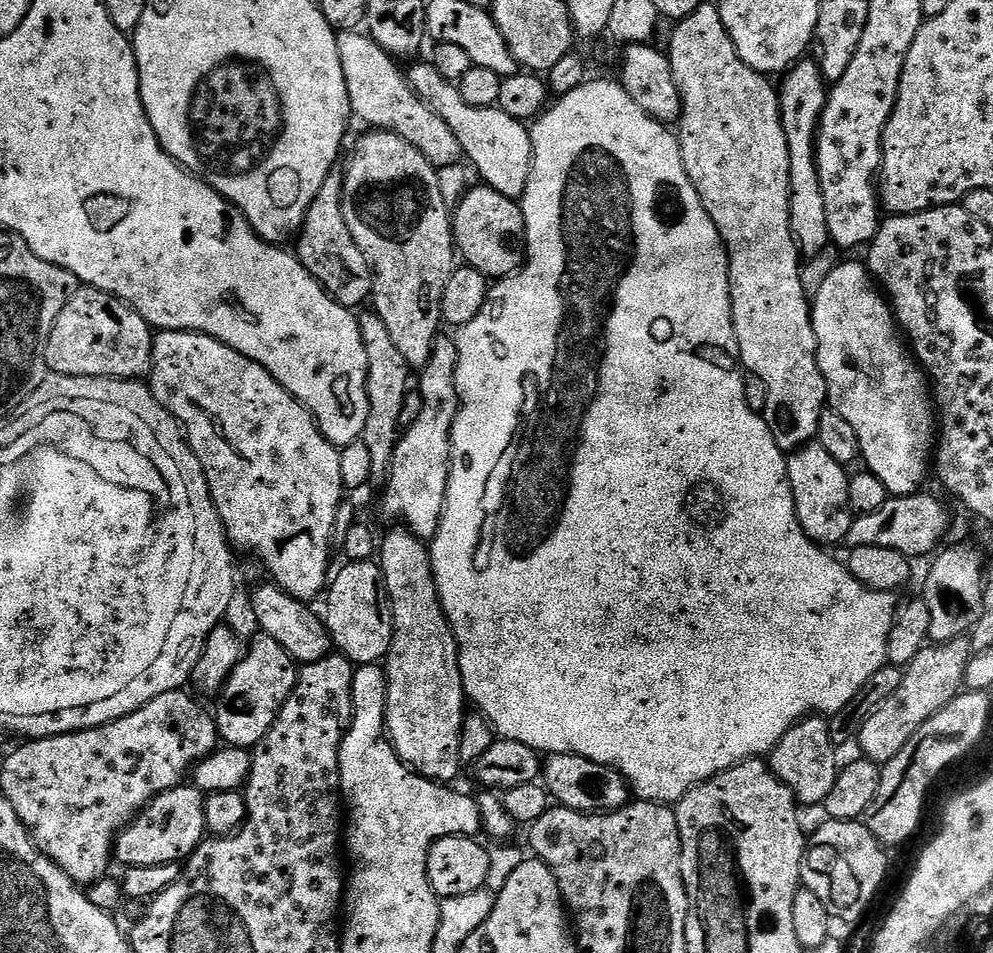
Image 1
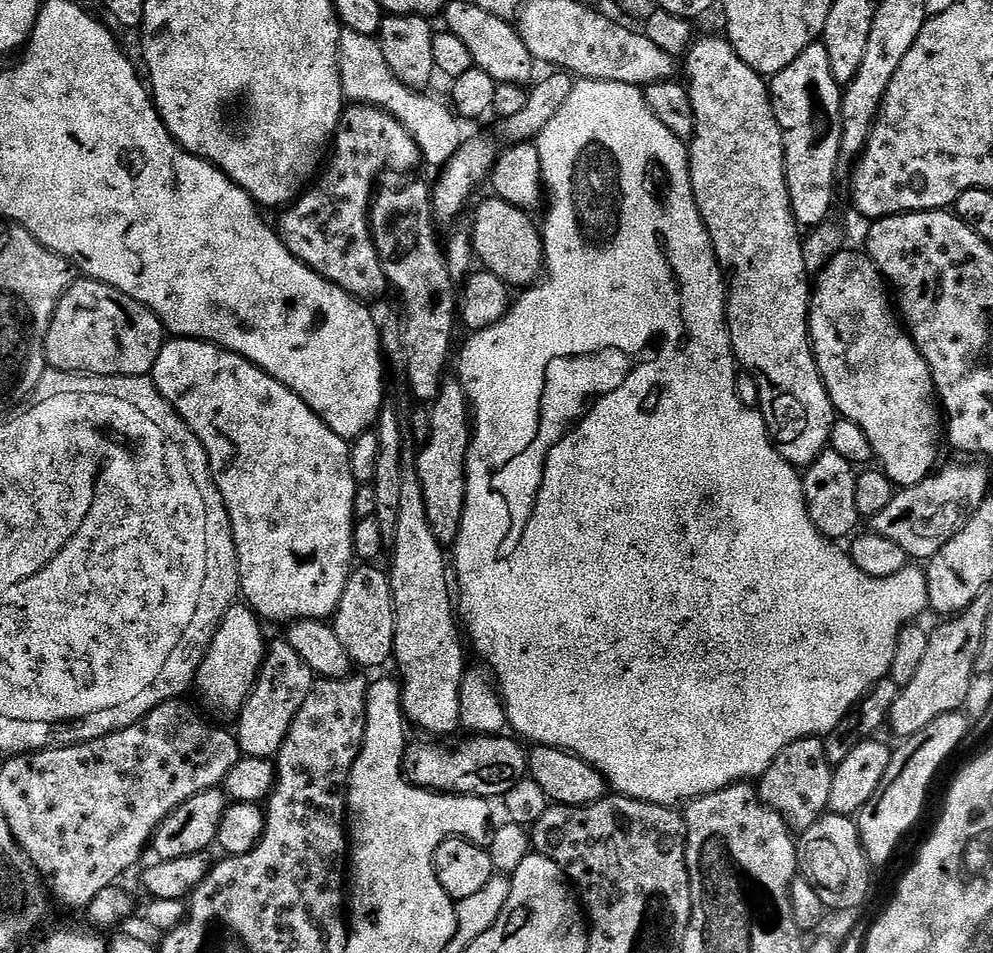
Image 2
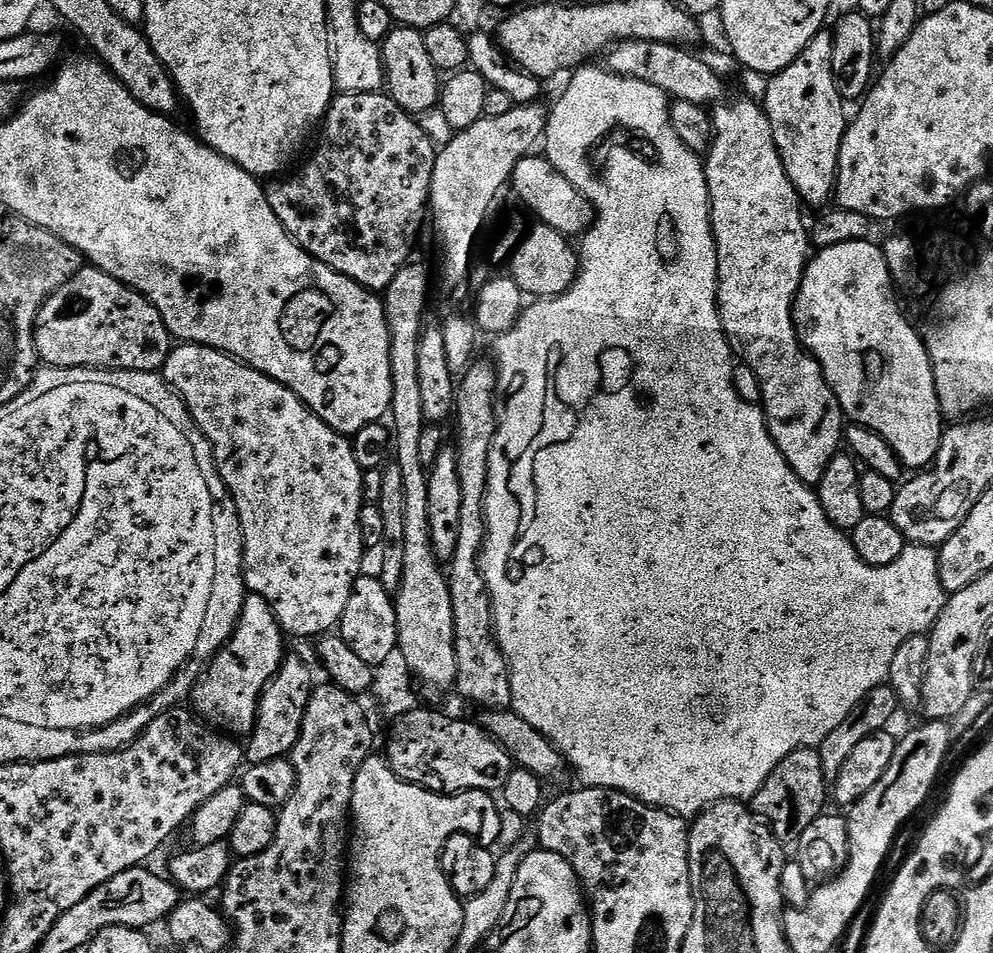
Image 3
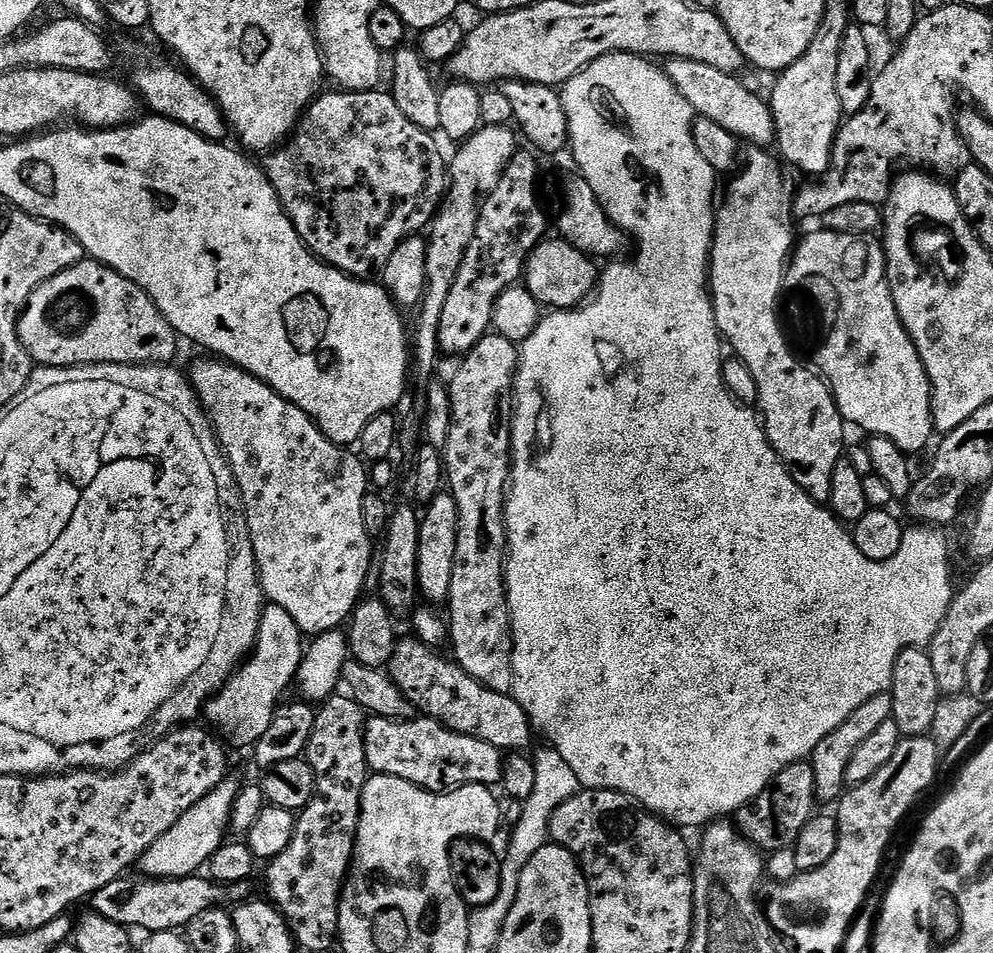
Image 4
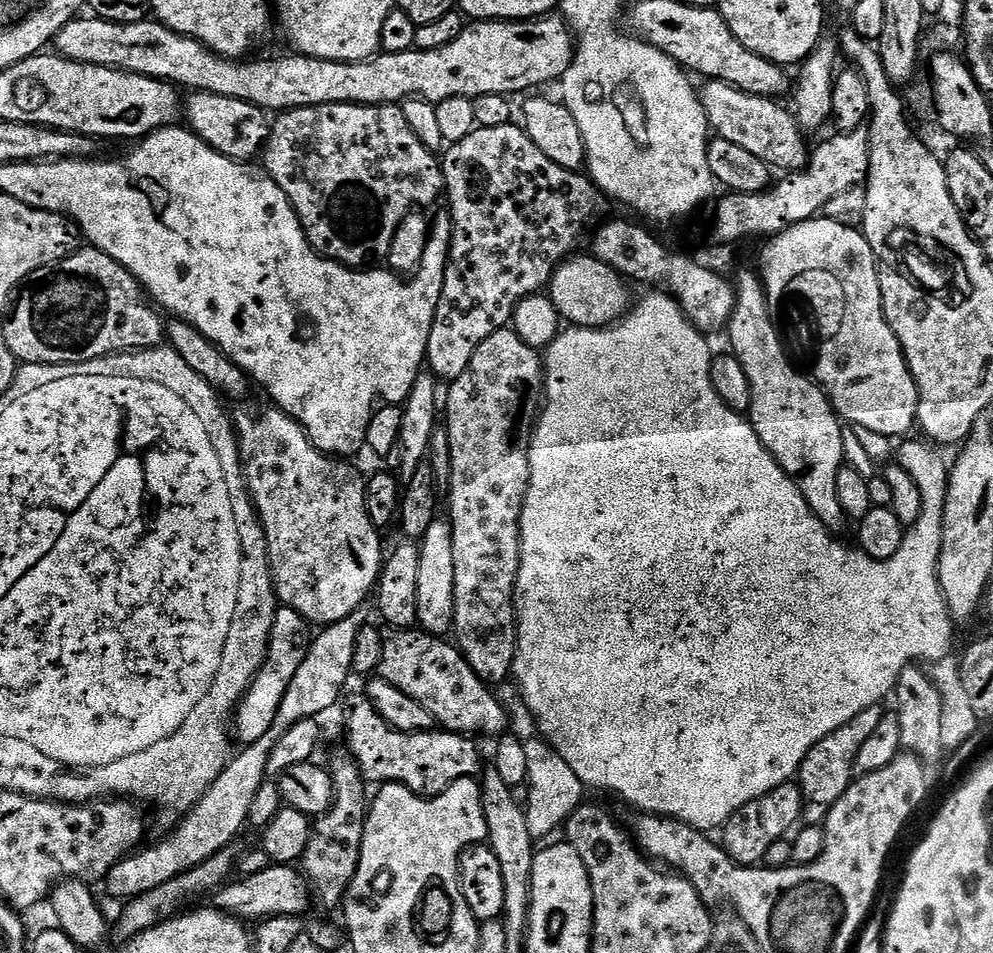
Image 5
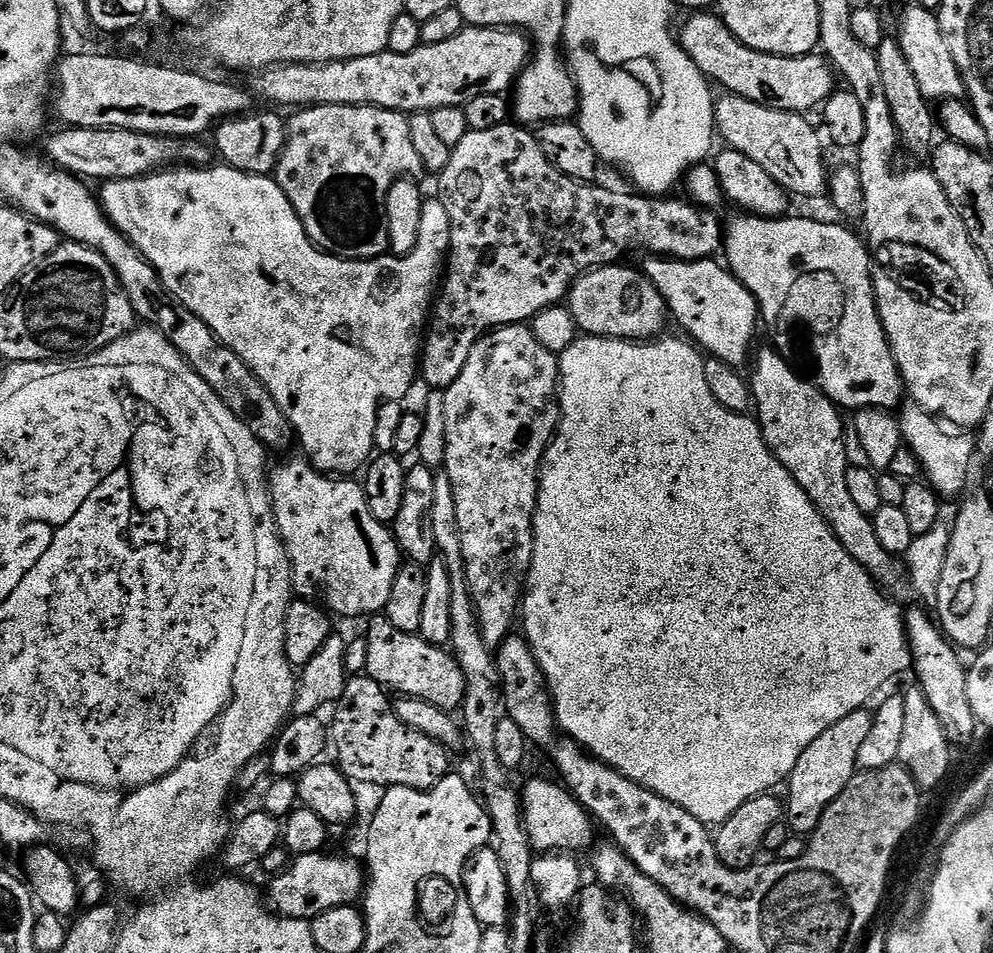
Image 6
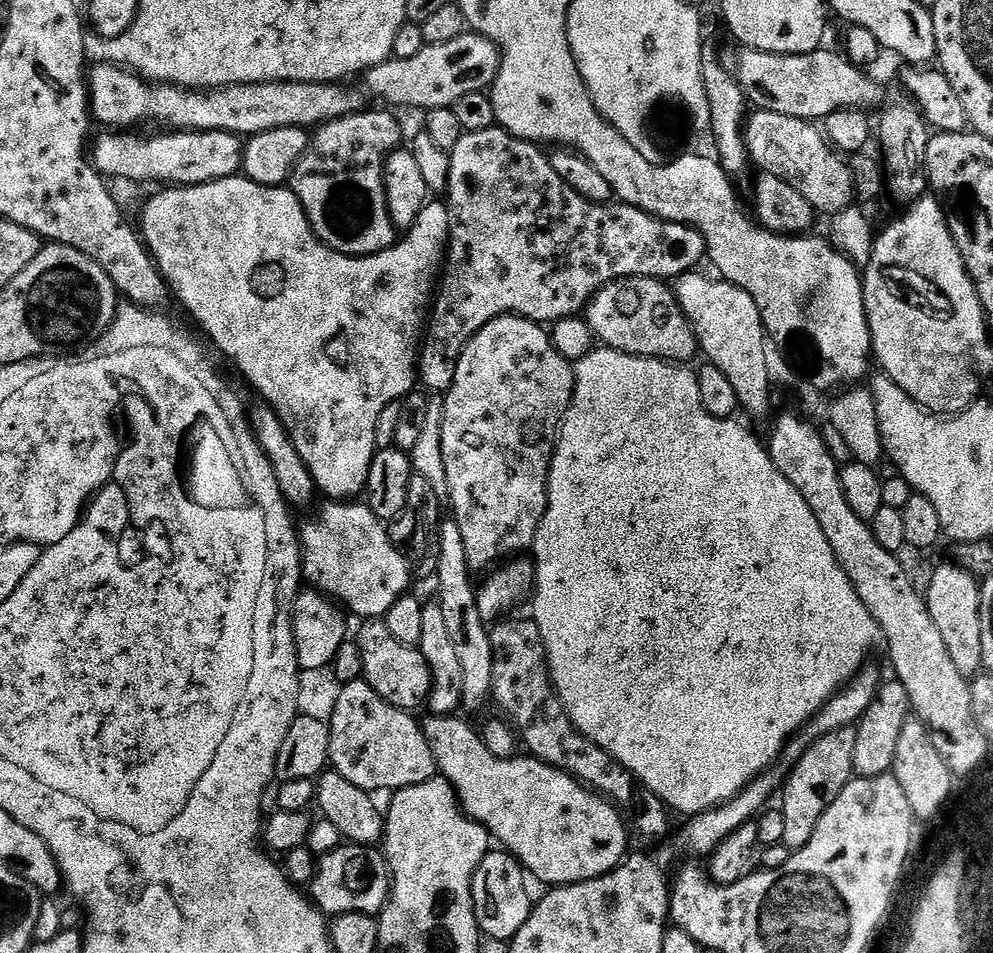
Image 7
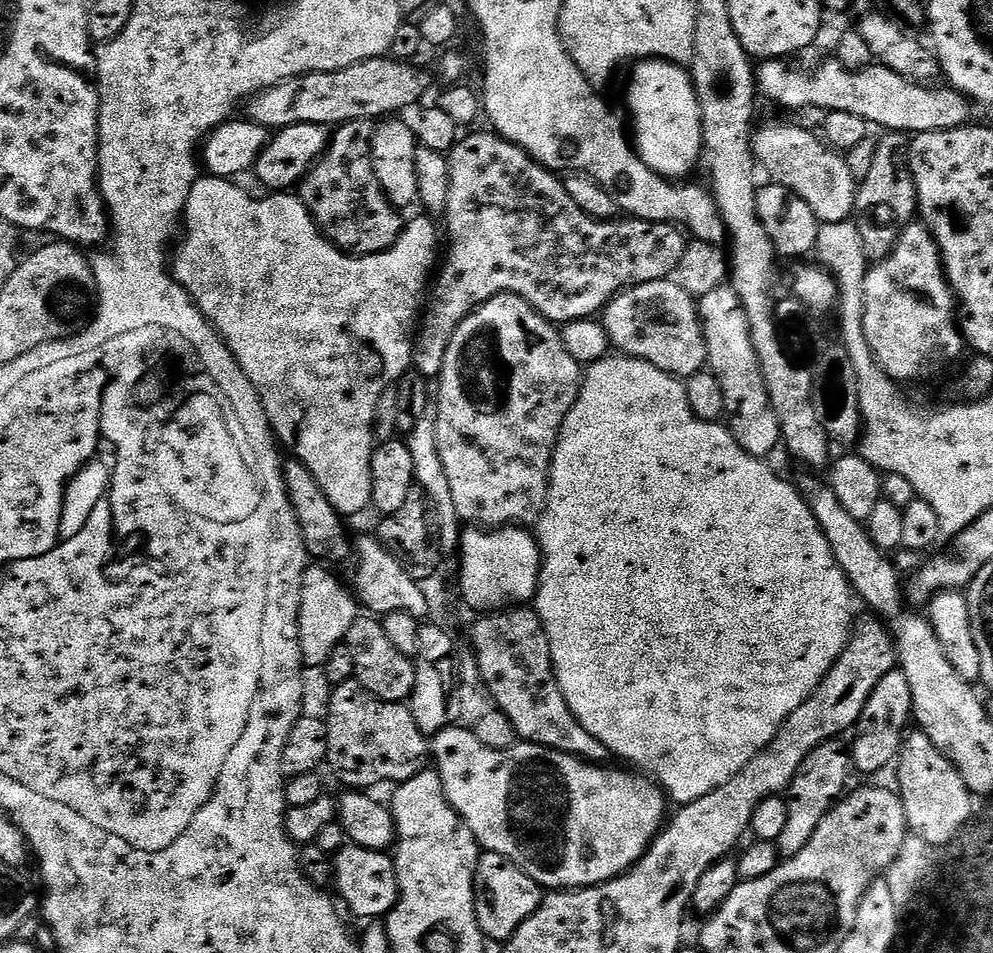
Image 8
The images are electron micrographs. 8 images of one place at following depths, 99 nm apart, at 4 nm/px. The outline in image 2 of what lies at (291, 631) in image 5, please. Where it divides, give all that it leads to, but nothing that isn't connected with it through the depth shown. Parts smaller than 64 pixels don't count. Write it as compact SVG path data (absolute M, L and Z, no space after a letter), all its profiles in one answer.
M237 602L225 612L217 627L212 641L209 642L208 650L204 655L200 668L196 672L194 681L194 691L200 695L200 700L212 712L217 712L220 716L235 717L242 710L246 698L252 692L252 687L256 685L256 678L260 674L260 667L264 664L264 654L266 651L266 639L262 629L262 621L247 604Z

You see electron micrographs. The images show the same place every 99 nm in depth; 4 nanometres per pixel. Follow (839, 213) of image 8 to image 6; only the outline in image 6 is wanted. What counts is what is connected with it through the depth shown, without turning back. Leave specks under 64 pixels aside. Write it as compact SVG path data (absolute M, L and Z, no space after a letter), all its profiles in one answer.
M724 94L721 97L716 100L716 130L719 139L724 139L728 148L738 150L746 154L746 158L758 162L758 166L762 166L762 170L766 170L766 174L770 174L770 178L774 178L774 182L781 184L793 197L823 197L829 191L830 172L824 169L824 148L807 115L758 106L758 102L750 102L741 96Z

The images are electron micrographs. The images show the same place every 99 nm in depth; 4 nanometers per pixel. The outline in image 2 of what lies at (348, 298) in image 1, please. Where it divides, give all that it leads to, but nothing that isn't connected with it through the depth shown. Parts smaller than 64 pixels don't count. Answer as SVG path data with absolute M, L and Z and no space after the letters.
M373 104L345 107L326 167L299 200L279 213L280 241L290 254L294 254L294 258L357 300L379 301L383 297L380 295L389 291L390 285L384 273L384 264L380 261L380 251L372 240L372 183L376 175L387 168L412 172L421 164L420 148L414 138L389 112L375 108Z

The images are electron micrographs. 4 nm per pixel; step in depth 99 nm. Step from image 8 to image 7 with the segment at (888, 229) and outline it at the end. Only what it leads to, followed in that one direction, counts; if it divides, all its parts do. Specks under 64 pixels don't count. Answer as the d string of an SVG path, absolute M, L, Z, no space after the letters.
M911 98L904 100L889 99L879 109L878 140L884 151L882 157L882 172L886 177L886 192L896 200L911 202L920 199L929 191L928 171L926 170L926 150L930 146L933 133L925 122L920 106Z

